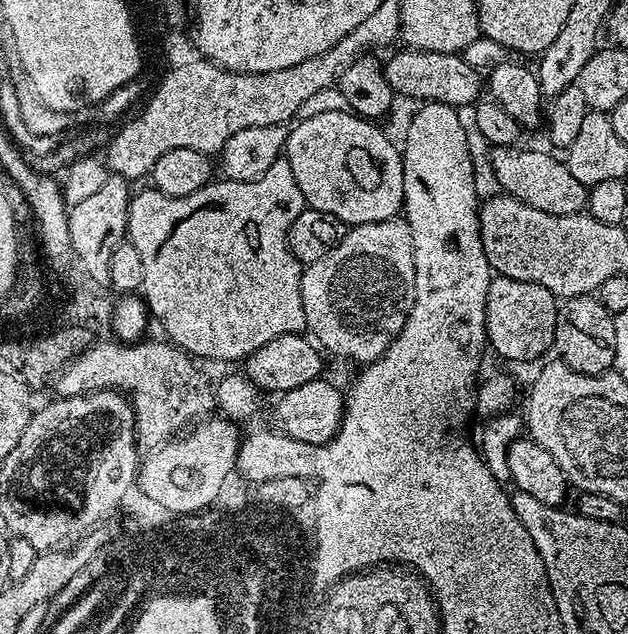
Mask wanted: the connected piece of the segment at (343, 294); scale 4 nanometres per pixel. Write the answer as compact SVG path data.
M398 216L381 223L350 226L337 247L306 266L302 274L301 307L305 307L306 332L324 350L339 357L358 363L376 361L395 342L411 313L415 268L409 223Z

